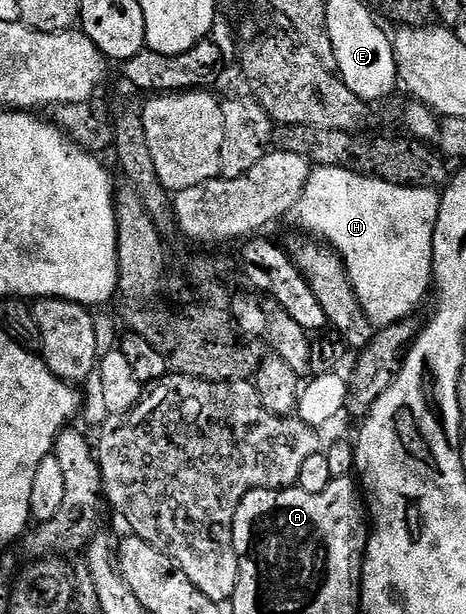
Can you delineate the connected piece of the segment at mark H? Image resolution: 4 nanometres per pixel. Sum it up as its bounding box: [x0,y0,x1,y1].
[295,166,441,328]

